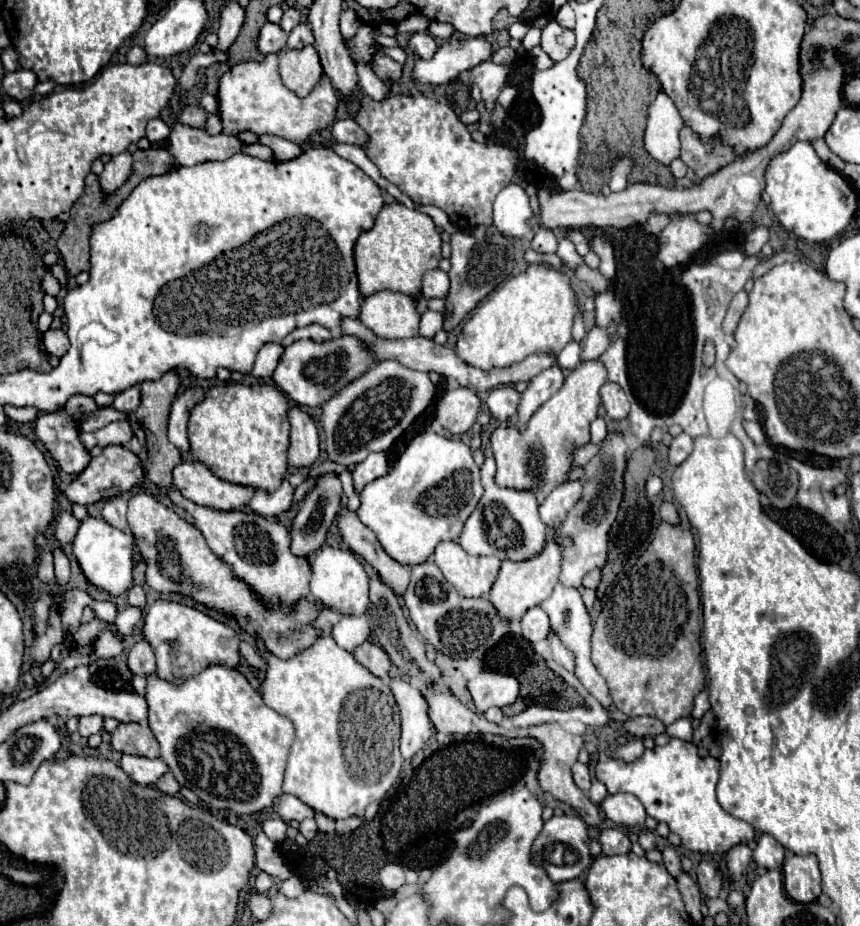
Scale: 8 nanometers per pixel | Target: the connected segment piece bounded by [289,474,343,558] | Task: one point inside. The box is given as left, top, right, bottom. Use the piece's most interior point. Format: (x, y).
(309, 529)

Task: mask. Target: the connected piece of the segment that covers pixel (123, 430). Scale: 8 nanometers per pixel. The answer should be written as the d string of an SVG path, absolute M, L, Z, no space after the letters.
M117 420L117 422L111 422L103 428L99 428L97 432L79 432L79 440L81 444L91 450L93 446L111 446L111 444L121 444L121 446L127 446L129 440L131 440L133 432L131 432L131 426L127 420Z

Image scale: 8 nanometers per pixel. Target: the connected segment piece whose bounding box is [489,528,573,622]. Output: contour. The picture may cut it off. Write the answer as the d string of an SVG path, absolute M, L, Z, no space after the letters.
M551 528L547 532L547 540L545 540L545 546L539 554L527 558L527 560L521 560L521 562L513 562L513 560L503 560L501 562L501 570L499 570L499 576L489 592L489 600L491 604L495 604L497 612L507 616L507 620L511 622L519 622L521 616L541 604L547 596L551 596L557 580L559 580L559 574L561 574L561 560L563 560L563 550L573 546L573 540L569 536L555 536L559 528Z

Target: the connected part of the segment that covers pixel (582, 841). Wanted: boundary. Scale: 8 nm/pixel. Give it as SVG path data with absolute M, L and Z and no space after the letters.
M553 816L551 820L545 822L539 838L533 844L531 858L535 864L543 866L547 874L555 882L567 882L579 878L591 864L591 854L589 854L589 834L587 826L579 816Z

